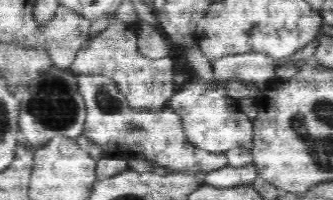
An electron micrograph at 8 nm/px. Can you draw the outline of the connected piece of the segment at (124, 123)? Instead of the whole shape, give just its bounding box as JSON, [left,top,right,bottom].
[78,75,227,172]

